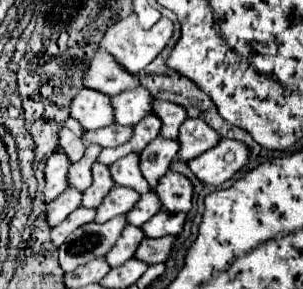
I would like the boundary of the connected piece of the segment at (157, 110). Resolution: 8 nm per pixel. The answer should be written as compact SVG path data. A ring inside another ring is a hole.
M155 101L151 113L161 119L161 137L165 137L165 139L177 139L177 131L179 131L181 123L187 117L185 109L177 107L175 103Z

